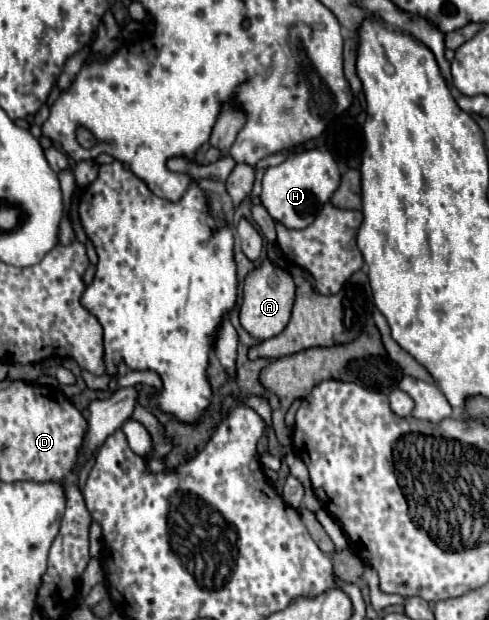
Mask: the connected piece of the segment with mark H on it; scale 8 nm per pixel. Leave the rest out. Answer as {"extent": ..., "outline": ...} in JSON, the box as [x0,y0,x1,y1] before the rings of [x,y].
{"extent":[262,149,340,229],"outline":[[[310,149],[302,153],[290,153],[280,165],[268,167],[262,177],[262,205],[272,219],[284,223],[288,229],[308,227],[324,203],[340,185],[340,171],[334,157],[328,151]]]}

